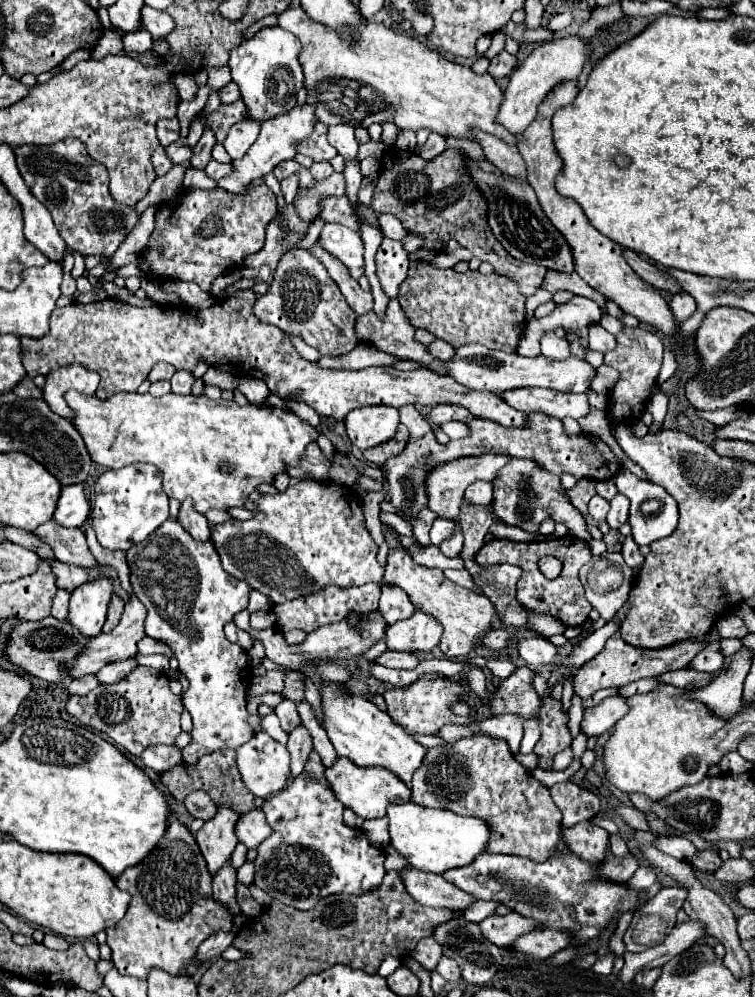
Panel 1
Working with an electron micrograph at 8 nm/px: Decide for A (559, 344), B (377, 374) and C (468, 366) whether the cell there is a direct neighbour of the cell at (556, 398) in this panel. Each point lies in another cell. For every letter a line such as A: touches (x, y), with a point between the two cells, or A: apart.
A: apart
B: touches (511, 405)
C: touches (544, 387)

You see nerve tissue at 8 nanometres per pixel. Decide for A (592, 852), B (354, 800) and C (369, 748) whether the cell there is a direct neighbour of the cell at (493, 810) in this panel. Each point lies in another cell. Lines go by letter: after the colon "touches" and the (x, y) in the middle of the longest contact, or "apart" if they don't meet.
A: touches (561, 835)
B: touches (410, 792)
C: touches (419, 765)

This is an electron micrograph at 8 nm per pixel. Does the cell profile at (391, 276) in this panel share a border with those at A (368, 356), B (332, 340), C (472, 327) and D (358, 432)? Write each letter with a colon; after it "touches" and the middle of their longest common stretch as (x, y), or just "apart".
A: apart
B: apart
C: touches (401, 284)
D: apart

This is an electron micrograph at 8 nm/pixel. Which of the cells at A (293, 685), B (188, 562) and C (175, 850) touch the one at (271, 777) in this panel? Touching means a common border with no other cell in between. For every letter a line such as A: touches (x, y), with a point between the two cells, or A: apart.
A: apart
B: touches (246, 742)
C: apart

